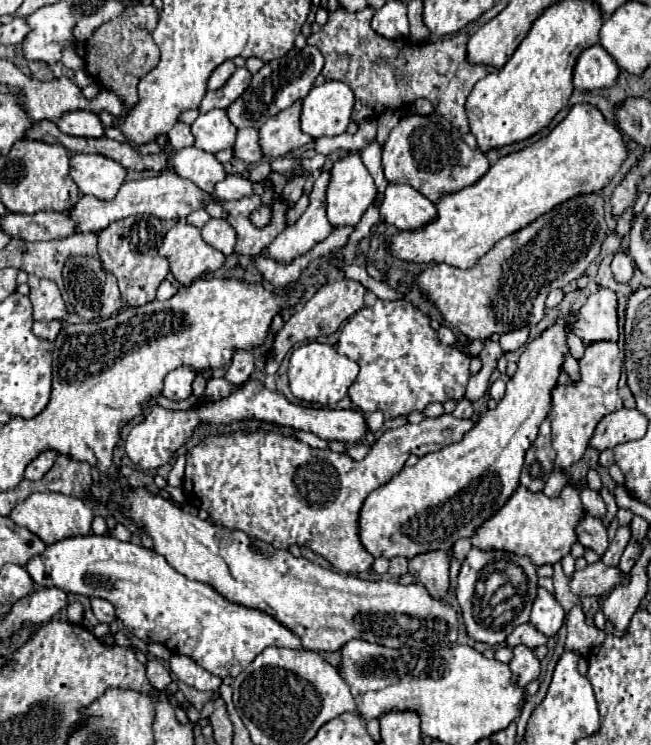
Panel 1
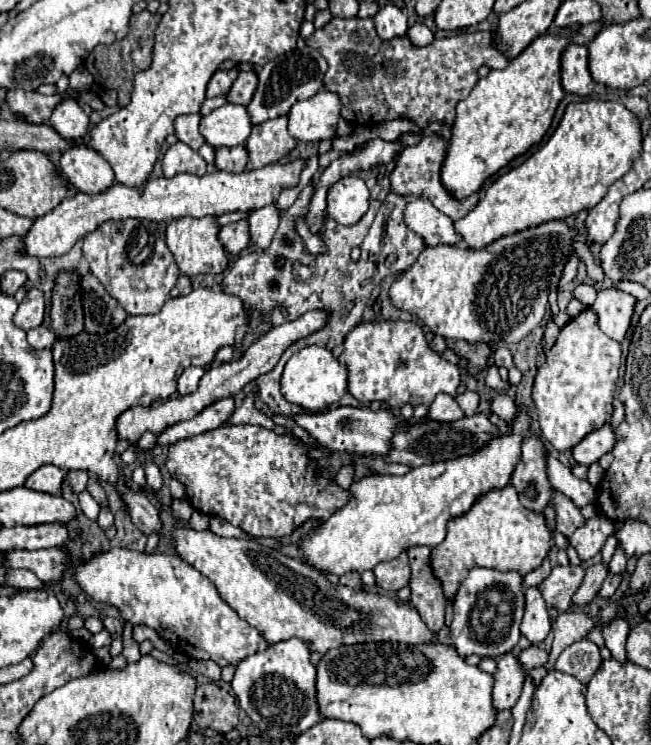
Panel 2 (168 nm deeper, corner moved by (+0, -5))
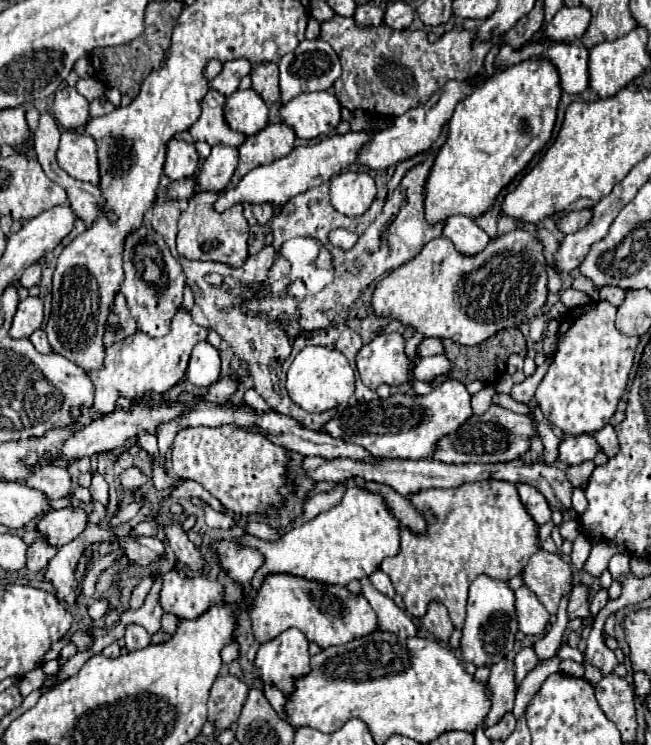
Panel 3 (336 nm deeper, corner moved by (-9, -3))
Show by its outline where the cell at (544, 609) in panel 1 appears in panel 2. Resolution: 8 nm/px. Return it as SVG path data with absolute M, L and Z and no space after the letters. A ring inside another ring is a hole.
M527 588L525 616L523 616L523 636L531 644L541 644L551 630L551 620L547 612L547 604L541 596L539 588Z

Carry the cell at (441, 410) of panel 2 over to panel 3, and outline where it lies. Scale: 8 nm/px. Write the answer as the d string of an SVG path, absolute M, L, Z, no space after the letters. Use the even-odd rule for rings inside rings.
M446 380L436 386L430 394L424 396L408 396L408 394L392 394L384 400L372 400L364 404L356 404L344 410L344 414L334 416L324 430L330 436L348 440L352 444L360 444L372 452L372 456L392 458L392 460L420 460L432 458L436 452L438 440L456 432L468 418L472 416L470 394L466 386L458 380Z

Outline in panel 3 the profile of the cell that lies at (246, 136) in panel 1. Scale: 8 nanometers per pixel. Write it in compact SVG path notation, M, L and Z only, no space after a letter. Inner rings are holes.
M212 146L210 156L204 160L202 168L194 176L194 192L196 190L214 190L214 192L224 190L224 186L230 182L238 164L236 152L238 148Z

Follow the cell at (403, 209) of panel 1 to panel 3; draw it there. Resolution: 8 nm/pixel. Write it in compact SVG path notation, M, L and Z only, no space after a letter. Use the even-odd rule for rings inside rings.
M452 216L444 224L444 236L464 256L474 256L486 248L490 236L468 216Z

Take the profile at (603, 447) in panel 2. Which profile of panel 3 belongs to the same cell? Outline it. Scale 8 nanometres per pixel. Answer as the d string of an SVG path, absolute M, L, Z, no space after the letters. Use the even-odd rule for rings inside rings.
M588 434L564 436L562 442L560 442L560 446L558 446L558 458L566 466L582 464L586 460L594 460L594 456L596 456L598 450L600 450L600 446Z

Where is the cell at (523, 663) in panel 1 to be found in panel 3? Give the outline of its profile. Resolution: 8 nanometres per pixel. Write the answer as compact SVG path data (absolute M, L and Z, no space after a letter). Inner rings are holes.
M502 660L490 668L490 676L486 680L486 688L490 690L490 712L484 718L484 726L496 724L500 716L512 710L516 684L514 684L514 664L510 660Z

